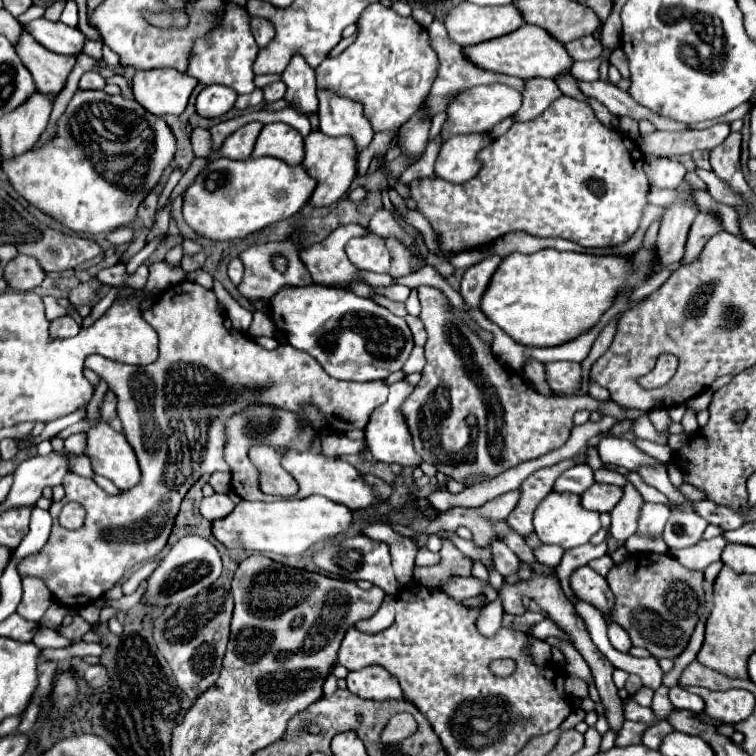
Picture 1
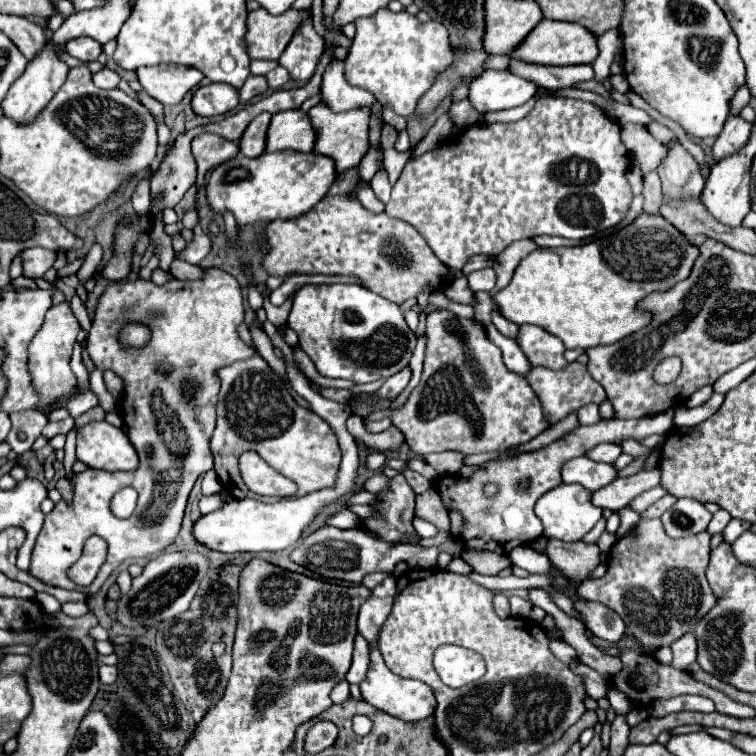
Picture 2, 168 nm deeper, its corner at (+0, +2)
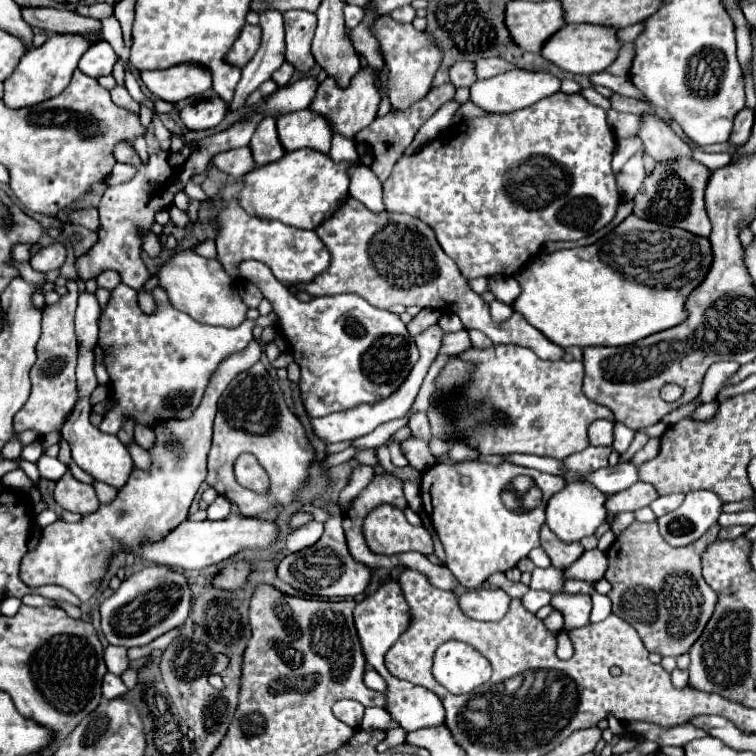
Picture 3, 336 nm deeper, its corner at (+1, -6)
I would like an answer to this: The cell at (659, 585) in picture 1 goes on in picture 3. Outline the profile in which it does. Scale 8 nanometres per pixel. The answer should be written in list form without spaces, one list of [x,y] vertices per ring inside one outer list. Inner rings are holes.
[[[633,521],[609,547],[607,559],[609,559],[609,569],[605,573],[605,579],[613,585],[613,589],[607,593],[607,597],[613,603],[611,613],[627,621],[641,637],[643,645],[659,655],[683,655],[689,651],[689,647],[697,641],[697,637],[703,633],[707,621],[711,619],[715,605],[717,605],[717,595],[715,591],[705,583],[701,575],[701,555],[703,551],[717,539],[719,525],[715,523],[701,539],[687,547],[671,547],[667,541],[661,539],[657,523],[639,523]]]

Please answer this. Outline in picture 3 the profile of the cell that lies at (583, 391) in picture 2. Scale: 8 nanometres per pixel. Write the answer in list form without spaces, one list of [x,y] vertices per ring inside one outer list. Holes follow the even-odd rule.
[[[497,345],[491,349],[467,349],[461,353],[465,361],[475,363],[473,381],[459,391],[459,399],[449,405],[433,405],[429,407],[429,421],[433,437],[461,437],[467,445],[477,447],[481,455],[505,455],[505,453],[531,453],[541,457],[565,459],[571,453],[581,451],[589,445],[587,427],[595,419],[613,421],[613,413],[609,407],[597,405],[587,399],[581,391],[583,383],[583,363],[579,361],[543,361],[531,349],[515,347],[515,345]]]

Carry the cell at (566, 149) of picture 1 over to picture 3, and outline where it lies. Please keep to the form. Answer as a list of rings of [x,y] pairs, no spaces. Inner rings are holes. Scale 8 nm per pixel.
[[[559,91],[509,115],[459,121],[419,153],[411,157],[403,155],[383,185],[383,203],[391,213],[405,213],[427,223],[465,279],[493,277],[499,273],[513,275],[543,243],[579,241],[613,221],[621,203],[617,179],[611,169],[613,151],[615,133],[607,125],[605,111],[591,105],[585,97]]]

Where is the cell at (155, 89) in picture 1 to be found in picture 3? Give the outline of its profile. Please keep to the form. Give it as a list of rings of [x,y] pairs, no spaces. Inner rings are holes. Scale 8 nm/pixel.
[[[181,63],[163,71],[143,71],[141,79],[153,95],[167,103],[179,103],[211,87],[211,73],[197,63]]]

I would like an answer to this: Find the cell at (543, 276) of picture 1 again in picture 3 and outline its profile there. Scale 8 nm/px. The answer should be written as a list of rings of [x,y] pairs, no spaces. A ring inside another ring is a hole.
[[[629,215],[619,227],[615,227],[611,231],[611,235],[599,239],[597,243],[593,245],[587,245],[587,247],[573,247],[573,249],[563,249],[563,251],[555,251],[555,253],[541,253],[537,255],[535,259],[531,259],[527,265],[523,265],[517,273],[515,273],[515,279],[517,283],[521,285],[521,295],[513,301],[513,311],[515,313],[521,313],[535,329],[539,329],[549,341],[553,341],[555,345],[559,347],[581,347],[581,349],[587,349],[587,347],[597,347],[597,345],[631,345],[647,335],[653,335],[653,333],[659,333],[663,329],[669,329],[669,327],[675,327],[679,325],[687,315],[685,315],[685,309],[683,309],[683,303],[687,299],[687,295],[703,281],[703,277],[707,275],[711,267],[711,245],[709,245],[709,239],[705,237],[697,237],[689,231],[683,231],[679,227],[669,227],[669,225],[661,225],[661,223],[651,223],[647,219],[639,219],[637,215]]]

